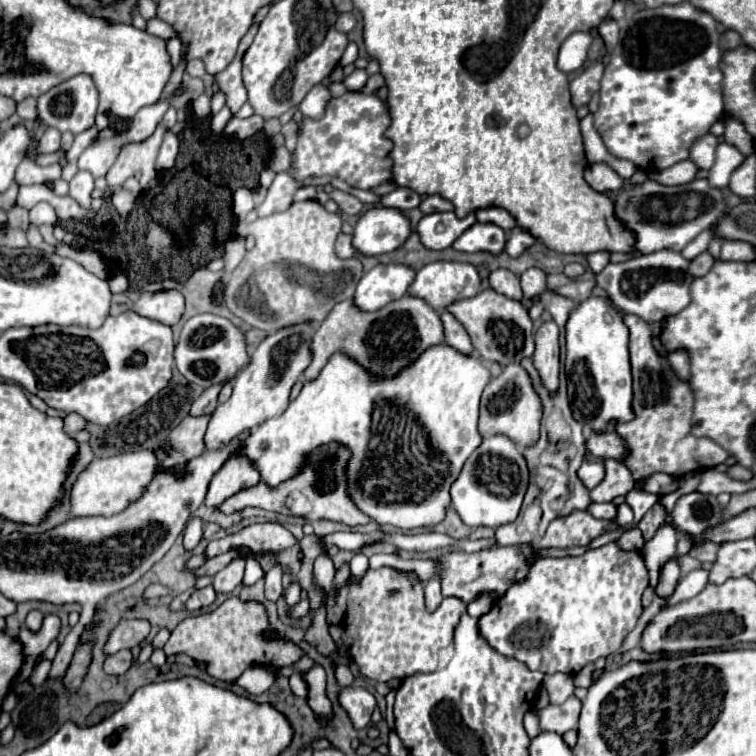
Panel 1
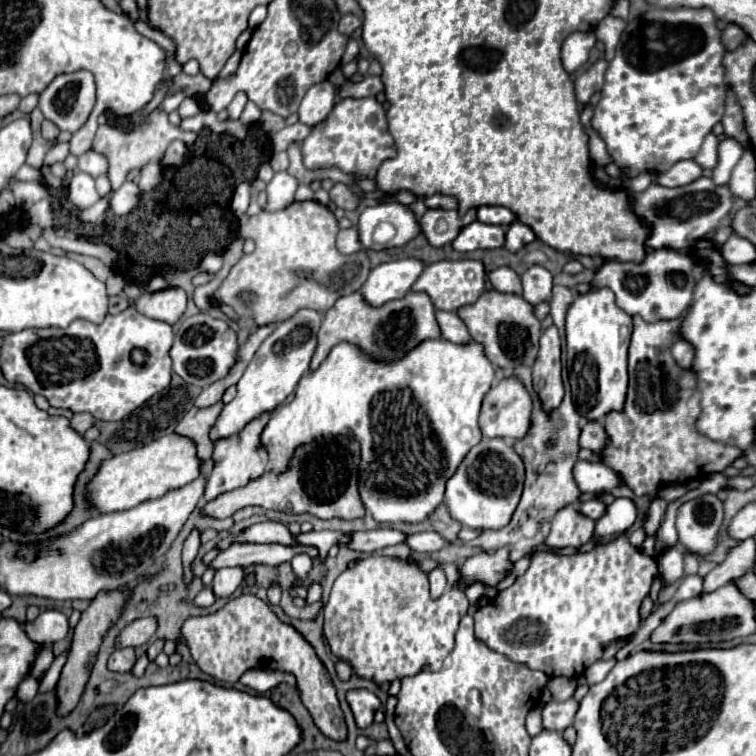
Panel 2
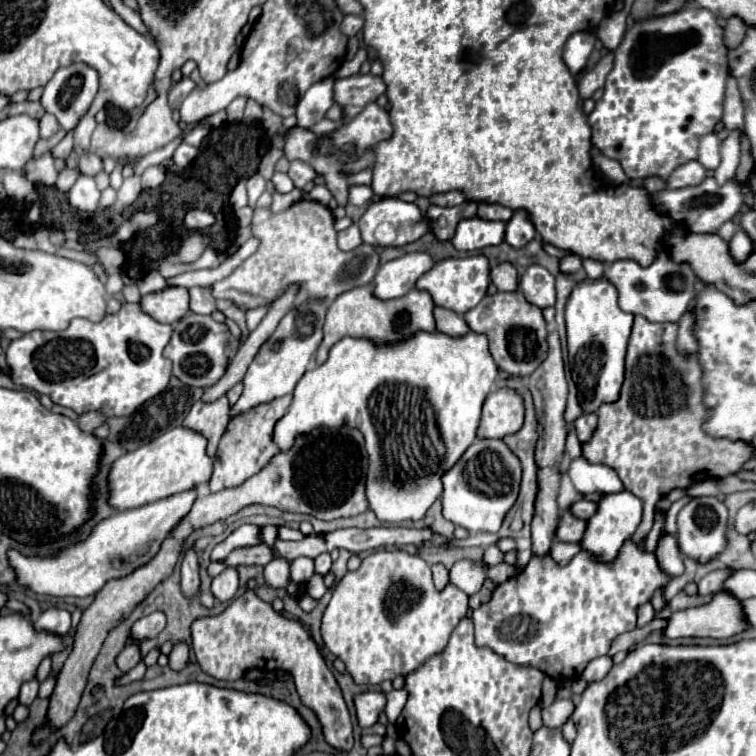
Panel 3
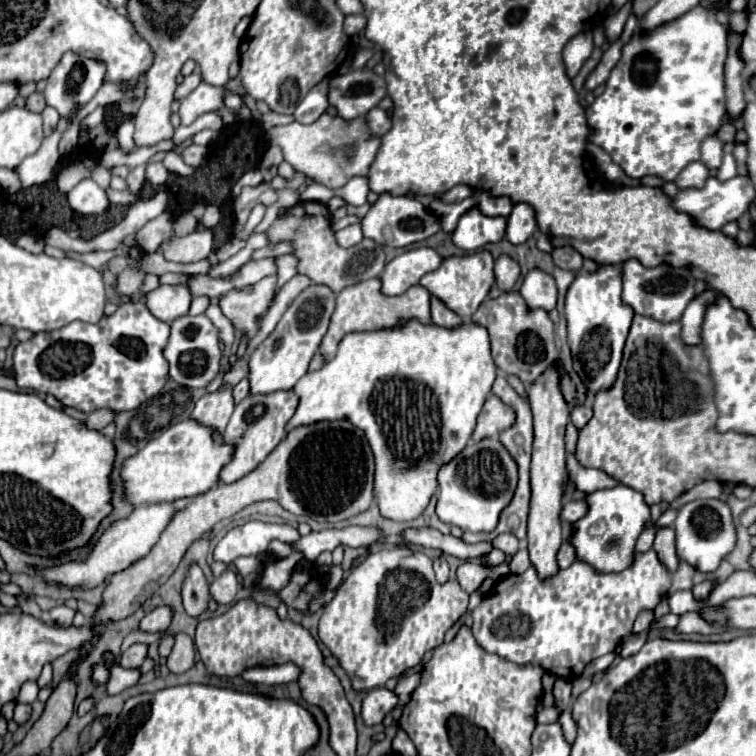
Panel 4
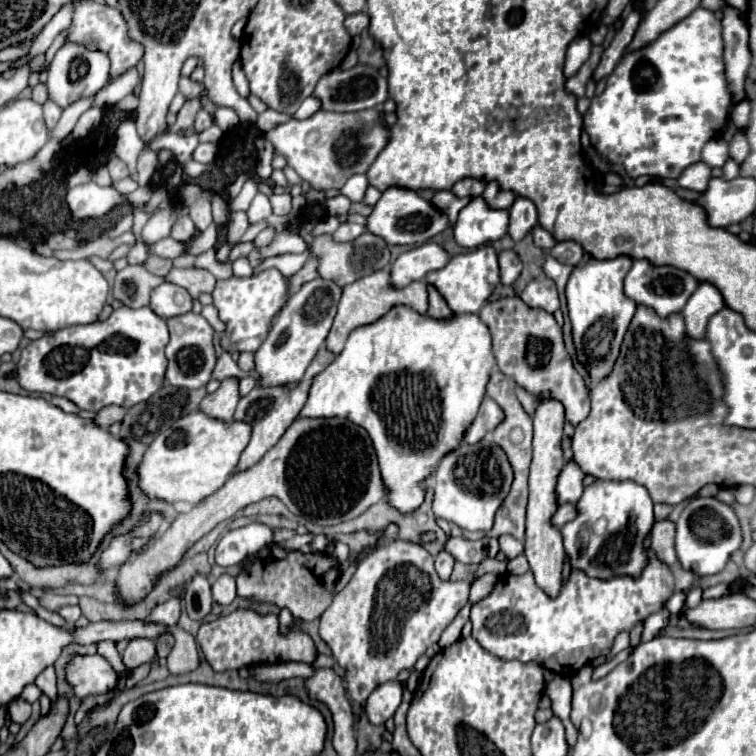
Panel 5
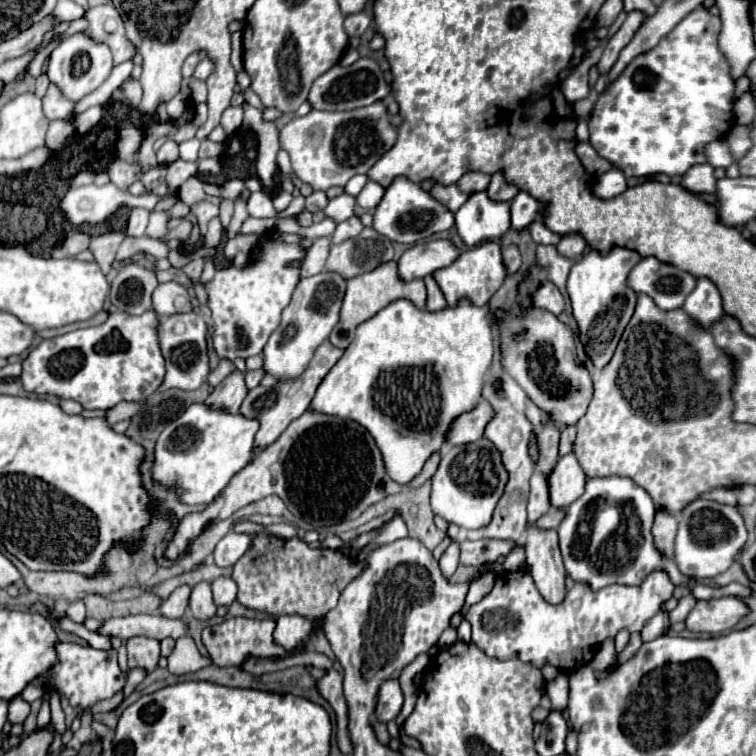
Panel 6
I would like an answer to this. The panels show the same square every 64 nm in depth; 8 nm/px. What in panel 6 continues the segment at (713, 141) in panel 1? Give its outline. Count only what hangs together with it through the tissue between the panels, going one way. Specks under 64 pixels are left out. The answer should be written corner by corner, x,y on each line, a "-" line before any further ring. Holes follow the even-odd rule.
714,140
712,144
708,144
706,156
708,156
708,164
712,164
714,168
728,168
734,162
734,156
726,140

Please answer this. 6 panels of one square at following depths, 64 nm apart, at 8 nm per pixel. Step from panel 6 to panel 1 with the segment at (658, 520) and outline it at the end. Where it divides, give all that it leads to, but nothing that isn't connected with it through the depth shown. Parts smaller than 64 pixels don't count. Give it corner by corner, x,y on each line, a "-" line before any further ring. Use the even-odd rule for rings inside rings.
674,556
660,568
660,582
656,594
662,598
670,598
678,584
678,578
680,578
680,566
678,566
678,558

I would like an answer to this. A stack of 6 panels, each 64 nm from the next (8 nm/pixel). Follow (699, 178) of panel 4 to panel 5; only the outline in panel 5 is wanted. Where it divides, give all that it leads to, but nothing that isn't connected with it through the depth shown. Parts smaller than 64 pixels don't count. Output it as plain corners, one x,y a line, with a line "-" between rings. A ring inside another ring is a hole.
696,162
682,172
682,176
678,178
678,186
696,190
696,192
704,192
704,188
708,188
708,180
712,178
710,172
712,172
712,168
708,164

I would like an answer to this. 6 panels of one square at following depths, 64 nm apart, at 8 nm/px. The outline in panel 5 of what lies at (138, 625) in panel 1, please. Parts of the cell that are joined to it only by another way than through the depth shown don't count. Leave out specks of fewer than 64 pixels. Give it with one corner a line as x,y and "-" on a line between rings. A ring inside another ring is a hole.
174,594
168,602
158,604
148,616
150,622
160,622
164,626
174,626
180,620
180,594

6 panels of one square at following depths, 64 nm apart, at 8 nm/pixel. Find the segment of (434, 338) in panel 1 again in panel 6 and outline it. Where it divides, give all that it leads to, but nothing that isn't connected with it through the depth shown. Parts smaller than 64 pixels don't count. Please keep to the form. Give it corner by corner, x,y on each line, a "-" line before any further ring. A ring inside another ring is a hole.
390,260
388,264
380,264
372,272
364,272
360,276
354,276
352,280
348,280
348,288
346,288
346,296
344,296
344,304
342,304
342,312
340,312
340,322
332,330
330,342
338,348
346,348
352,342
354,330
360,322
372,318
378,310
382,310
386,304
390,304
392,300
398,300
398,298
408,298
418,308
424,308
424,304
426,304
426,286
424,286
424,280
412,280
412,282
400,280
394,260

